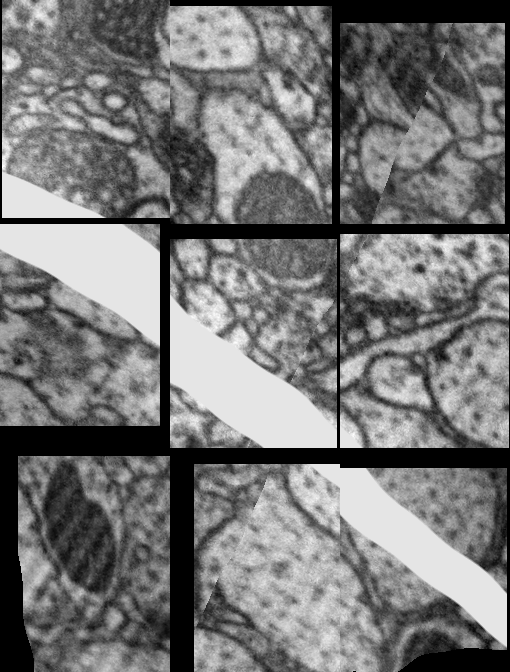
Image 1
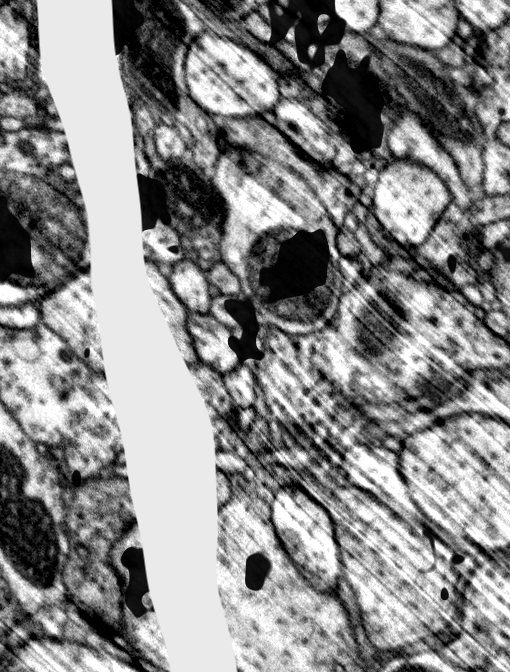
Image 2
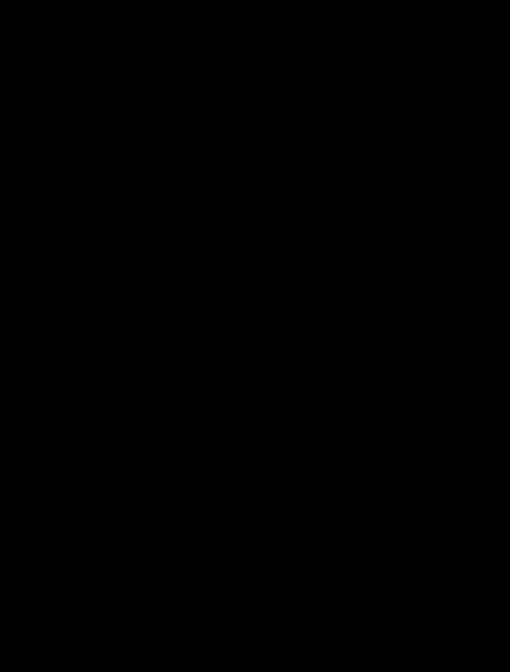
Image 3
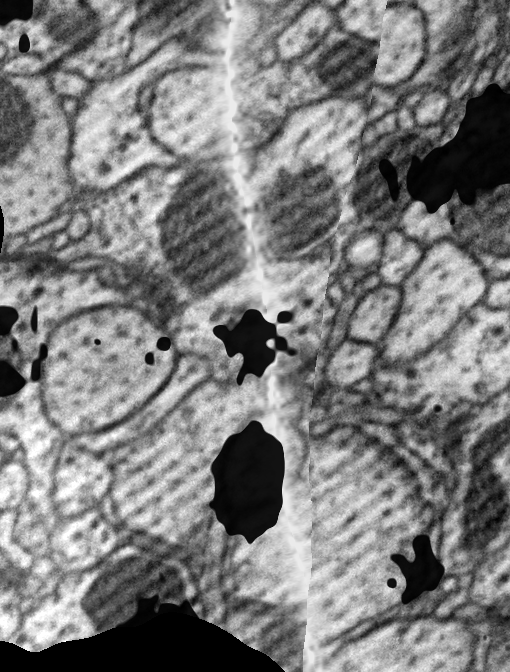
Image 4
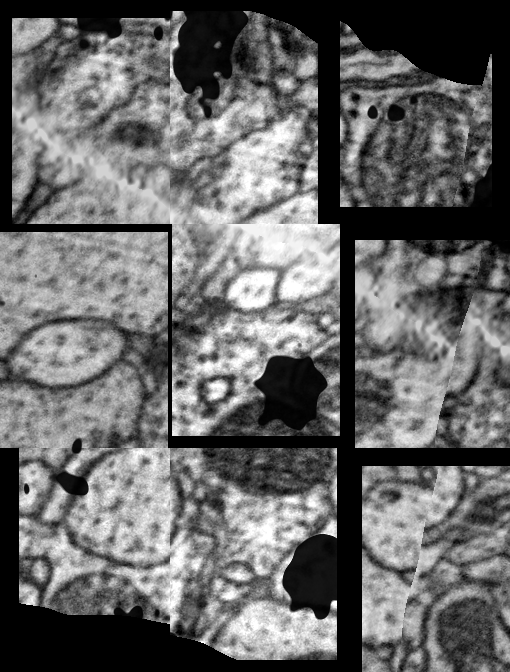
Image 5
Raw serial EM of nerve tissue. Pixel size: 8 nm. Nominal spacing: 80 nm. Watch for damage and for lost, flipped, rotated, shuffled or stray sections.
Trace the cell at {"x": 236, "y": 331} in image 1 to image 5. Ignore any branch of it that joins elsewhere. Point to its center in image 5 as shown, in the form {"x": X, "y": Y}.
{"x": 253, "y": 288}

